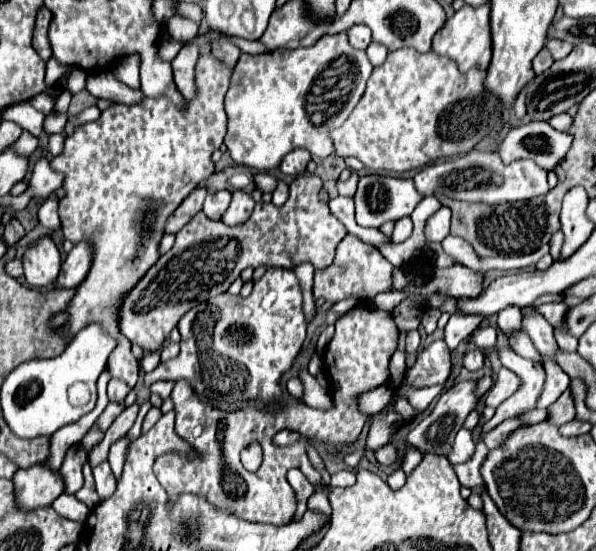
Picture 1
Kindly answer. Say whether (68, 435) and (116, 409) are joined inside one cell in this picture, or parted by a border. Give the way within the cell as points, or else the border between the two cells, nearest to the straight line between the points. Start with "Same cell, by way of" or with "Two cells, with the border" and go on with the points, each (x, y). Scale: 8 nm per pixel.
Two cells, with the border (96, 425), (97, 418), (99, 418), (99, 416), (105, 411), (106, 405), (110, 401)

